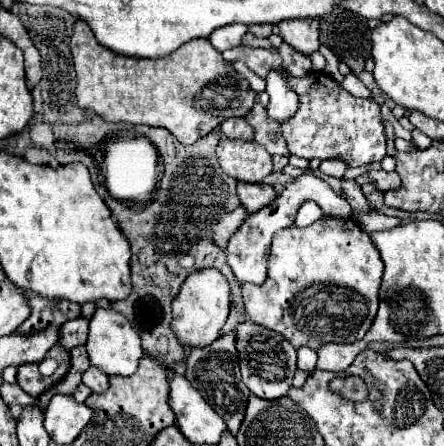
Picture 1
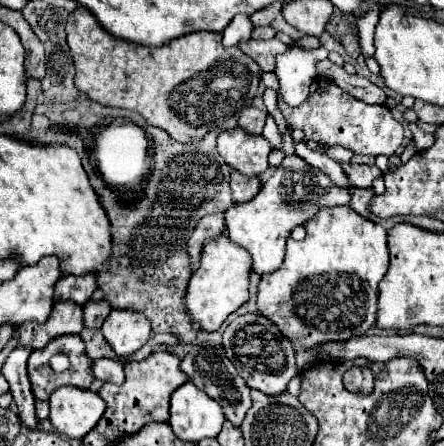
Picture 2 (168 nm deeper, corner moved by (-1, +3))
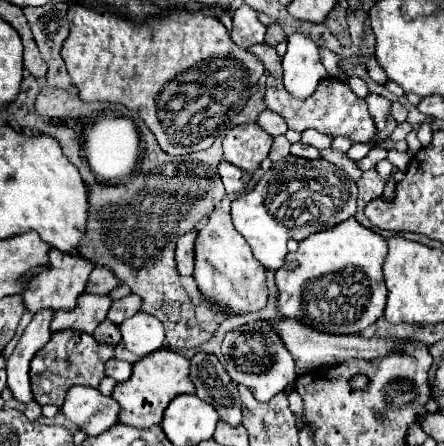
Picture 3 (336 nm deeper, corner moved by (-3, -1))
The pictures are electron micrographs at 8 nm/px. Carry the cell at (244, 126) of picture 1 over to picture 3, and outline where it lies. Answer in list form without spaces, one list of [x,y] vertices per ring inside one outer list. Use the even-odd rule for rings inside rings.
[[[264,110],[260,116],[258,116],[258,124],[270,134],[270,136],[282,136],[286,134],[288,126],[284,122],[284,118],[272,110]]]

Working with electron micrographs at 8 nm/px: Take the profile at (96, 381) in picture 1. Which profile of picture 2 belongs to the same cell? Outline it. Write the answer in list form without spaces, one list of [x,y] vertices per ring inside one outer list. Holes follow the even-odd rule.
[[[100,358],[100,360],[94,360],[94,364],[92,364],[94,378],[98,378],[102,382],[122,384],[122,380],[124,380],[122,370],[124,370],[124,364],[120,360],[112,360],[112,358]]]

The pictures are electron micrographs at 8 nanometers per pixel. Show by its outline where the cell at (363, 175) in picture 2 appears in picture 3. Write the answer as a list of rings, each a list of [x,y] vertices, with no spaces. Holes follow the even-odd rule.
[[[326,148],[326,150],[320,150],[320,156],[322,156],[324,160],[328,160],[328,162],[332,162],[336,168],[348,172],[348,176],[352,176],[354,182],[362,176],[362,170],[356,166],[356,162],[352,162],[352,160],[350,160],[346,154],[342,154],[342,152],[336,152],[336,150],[332,150],[332,148]]]

